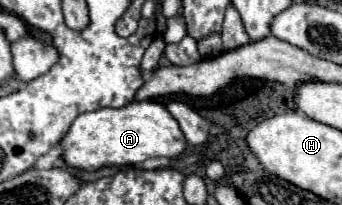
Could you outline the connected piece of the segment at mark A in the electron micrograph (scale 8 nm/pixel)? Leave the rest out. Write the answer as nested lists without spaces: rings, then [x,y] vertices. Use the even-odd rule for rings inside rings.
[[[134,101],[124,107],[104,107],[78,115],[64,139],[60,139],[62,159],[68,167],[80,171],[100,171],[108,165],[134,165],[150,157],[178,157],[186,139],[178,121],[156,101]]]

